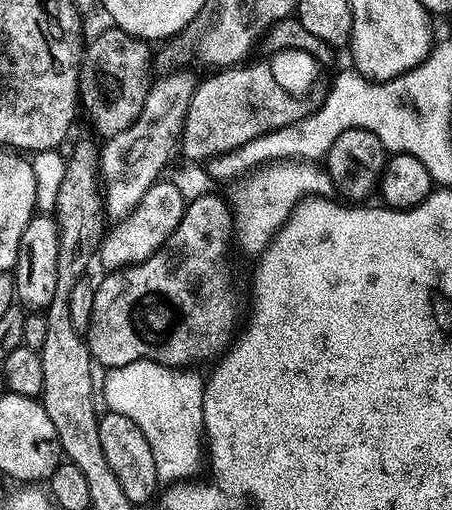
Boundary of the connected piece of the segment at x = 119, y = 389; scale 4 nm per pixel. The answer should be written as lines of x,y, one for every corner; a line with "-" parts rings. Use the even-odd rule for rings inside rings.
154,361
127,363
118,369
108,370
105,377
105,401
108,412
127,415
147,439
155,455
155,471
162,482
181,481
189,477
203,465
203,438
205,437
205,415
203,385
185,369
173,369
170,365
160,365

